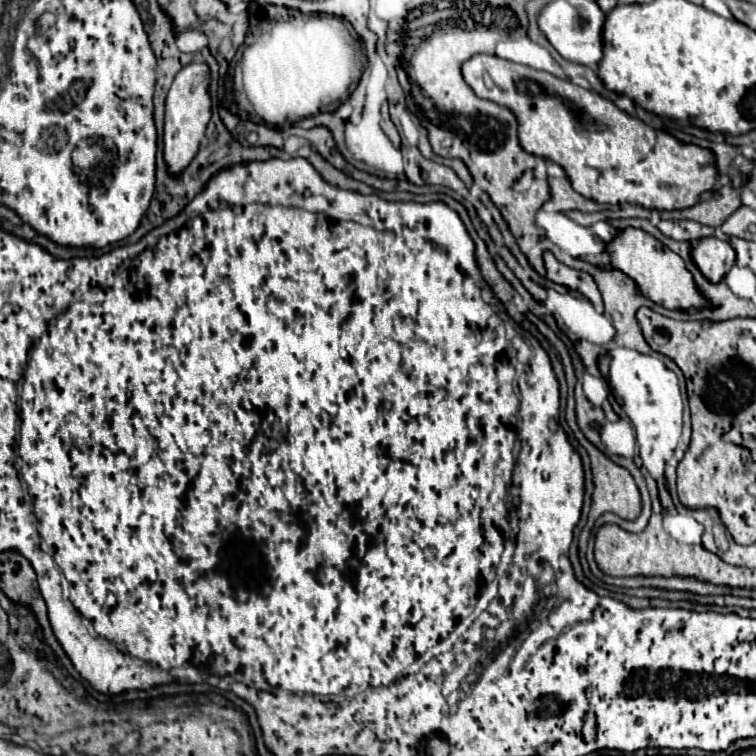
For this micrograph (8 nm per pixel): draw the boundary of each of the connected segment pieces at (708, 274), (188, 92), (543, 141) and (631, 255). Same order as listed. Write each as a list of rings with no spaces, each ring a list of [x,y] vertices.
[[[704,237],[692,249],[692,261],[710,283],[718,283],[724,279],[726,271],[730,271],[730,267],[734,265],[736,255],[728,241],[716,237]]]
[[[194,61],[176,75],[168,91],[164,115],[164,161],[166,167],[174,171],[174,175],[178,175],[178,171],[184,171],[190,165],[190,159],[194,159],[194,155],[198,153],[206,125],[210,121],[208,83],[210,83],[208,67],[200,61]]]
[[[472,55],[462,63],[462,77],[466,85],[480,97],[498,103],[514,111],[518,119],[518,141],[520,147],[536,157],[560,165],[572,183],[574,191],[598,201],[598,203],[638,203],[646,209],[686,209],[698,203],[706,193],[714,189],[718,171],[714,157],[708,149],[698,145],[686,145],[664,131],[656,131],[636,117],[620,111],[610,99],[600,97],[594,91],[582,89],[568,79],[558,79],[552,73],[538,71],[514,61],[500,59],[496,55]]]
[[[634,227],[618,231],[618,235],[606,245],[606,253],[610,255],[610,267],[628,275],[634,281],[636,291],[642,297],[654,301],[656,305],[662,305],[666,309],[708,307],[708,301],[698,293],[698,287],[694,285],[694,279],[690,271],[684,267],[682,259],[646,231]]]

